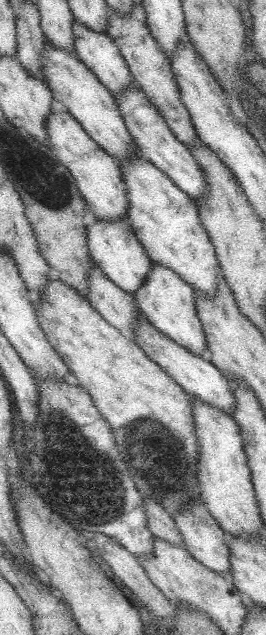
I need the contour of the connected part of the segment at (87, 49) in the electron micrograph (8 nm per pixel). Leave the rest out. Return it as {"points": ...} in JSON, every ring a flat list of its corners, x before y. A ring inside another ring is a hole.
{"points":[[72,21,73,47,76,58,93,73,113,95,133,86,129,69,115,42,107,35,87,29]]}

